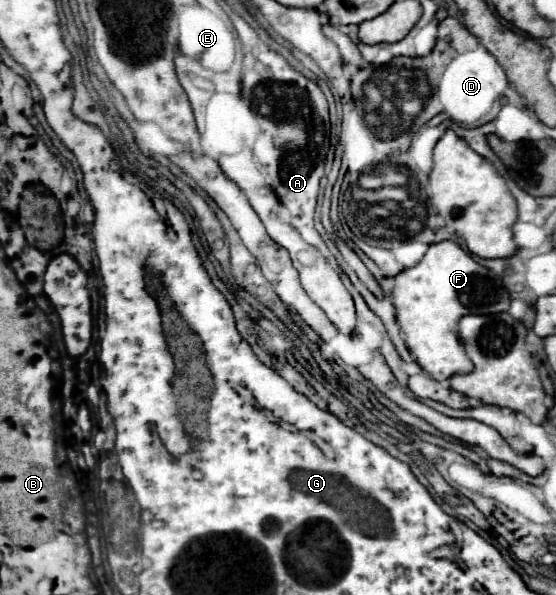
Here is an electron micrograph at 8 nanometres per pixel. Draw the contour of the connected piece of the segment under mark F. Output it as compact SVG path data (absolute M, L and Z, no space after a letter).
M450 240L432 244L414 268L402 270L394 278L392 300L410 354L438 382L454 374L468 374L474 368L460 344L458 320L466 314L506 312L510 306L510 294L504 288L496 288L490 272Z

